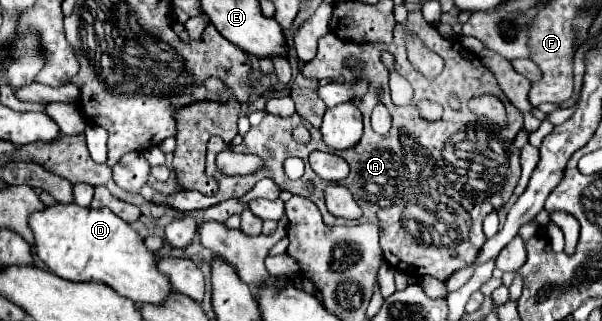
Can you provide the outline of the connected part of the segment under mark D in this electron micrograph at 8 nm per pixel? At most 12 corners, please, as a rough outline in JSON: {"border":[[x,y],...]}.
{"border":[[111,209],[29,217],[37,257],[137,305],[171,295],[159,255]]}

